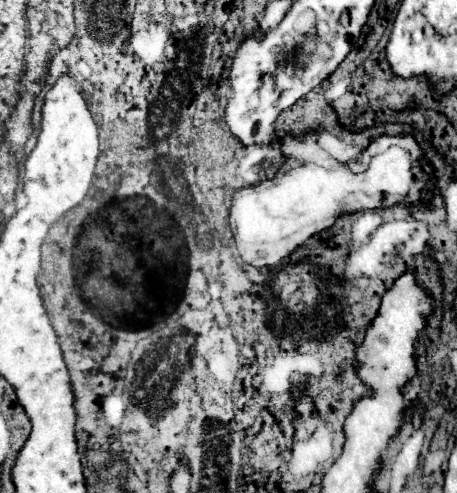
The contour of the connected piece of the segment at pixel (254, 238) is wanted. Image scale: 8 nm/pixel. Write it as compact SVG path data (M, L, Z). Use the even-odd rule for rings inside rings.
M288 134L286 138L280 140L280 148L286 156L286 162L278 170L278 174L272 180L238 190L232 198L230 228L232 228L242 260L252 266L280 264L282 258L292 254L310 236L330 228L334 220L342 214L368 210L368 208L386 208L398 202L416 204L418 198L422 198L426 192L430 191L434 182L430 174L424 174L418 162L422 156L422 150L412 136L380 136L358 158L346 164L336 162L318 146L318 134L306 134L304 138L294 138L292 134Z

